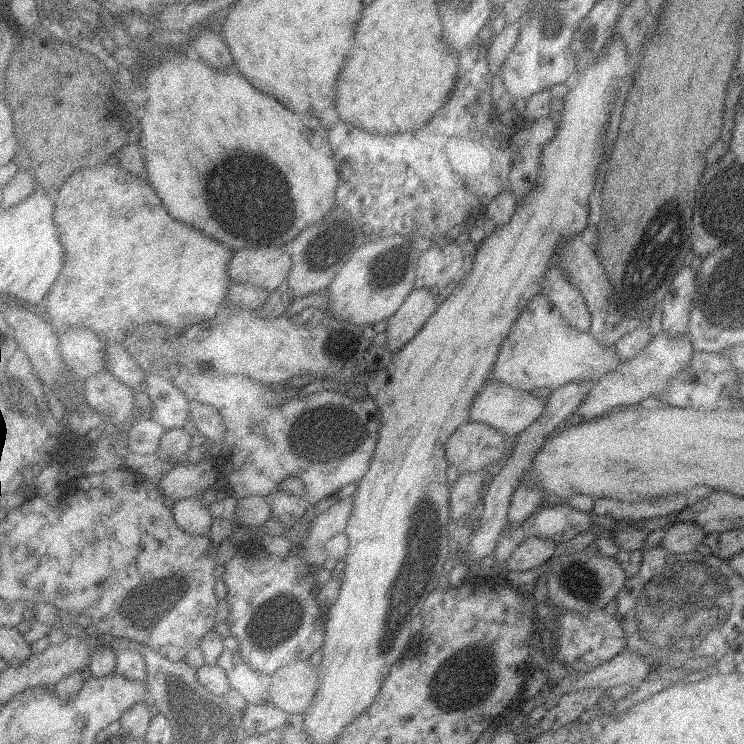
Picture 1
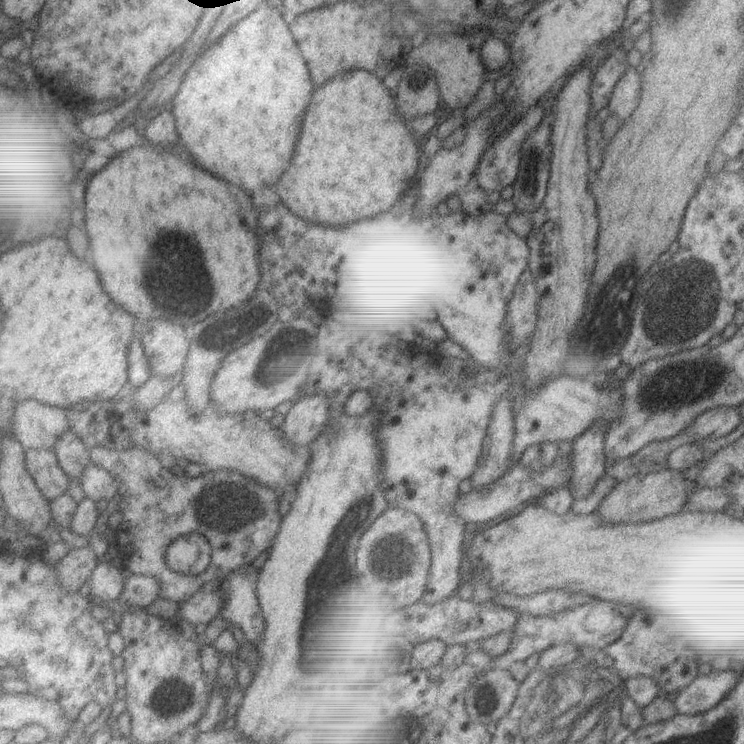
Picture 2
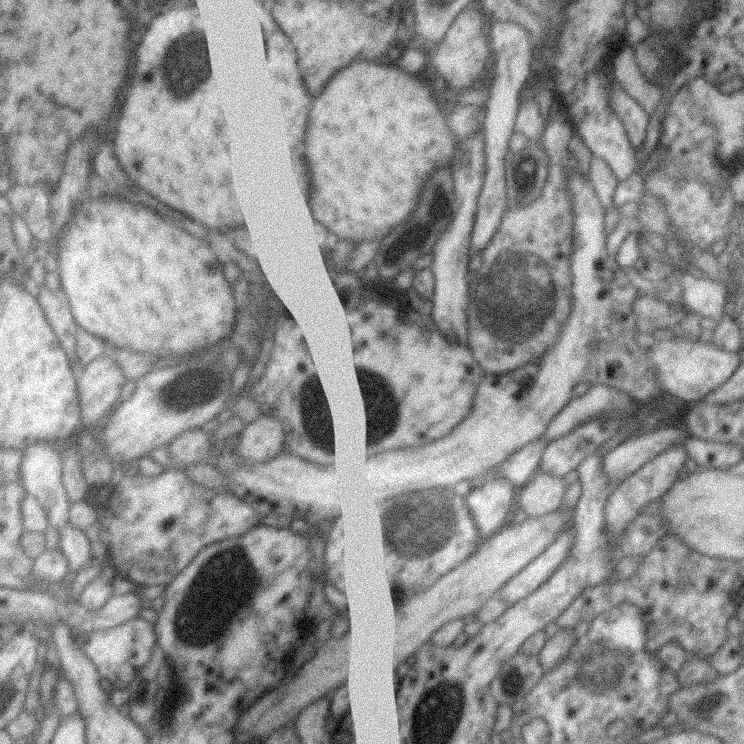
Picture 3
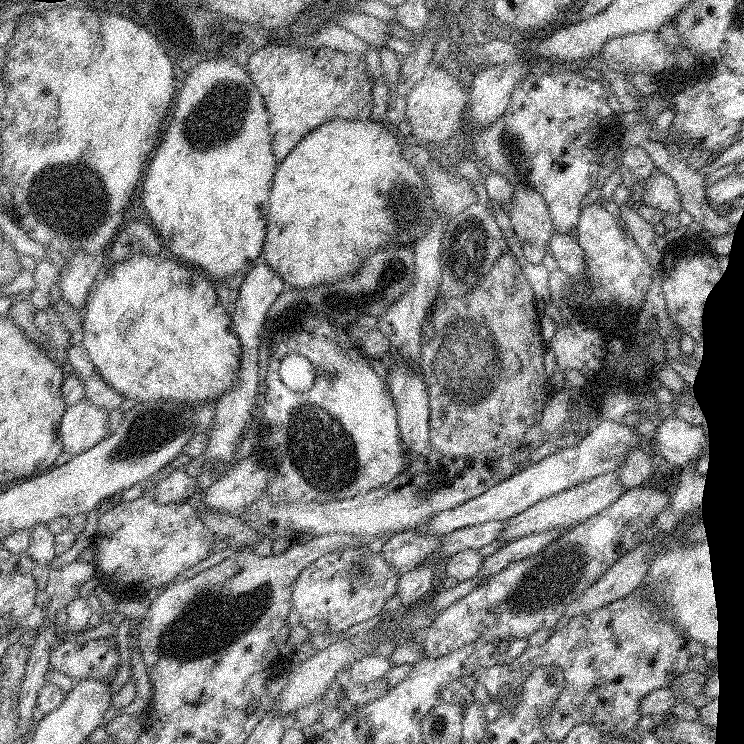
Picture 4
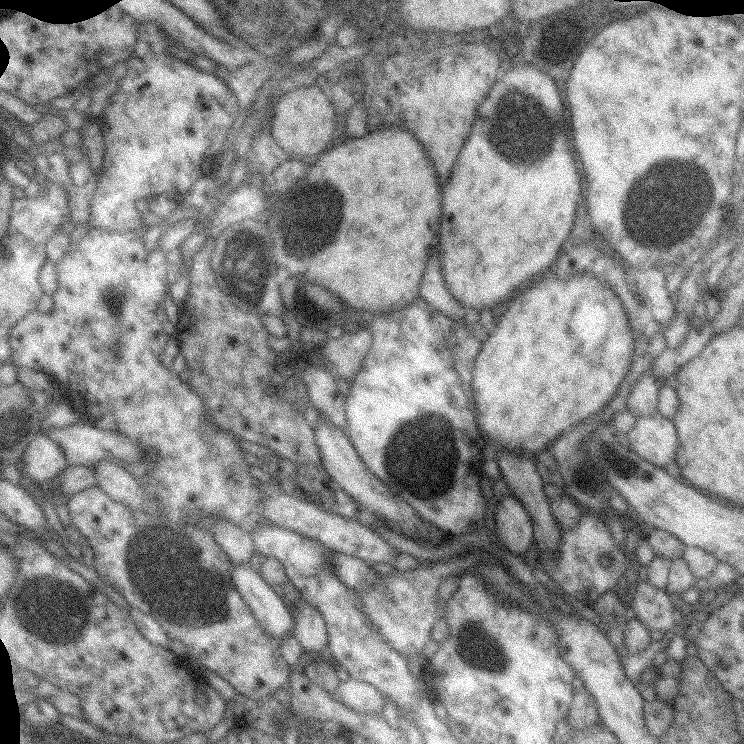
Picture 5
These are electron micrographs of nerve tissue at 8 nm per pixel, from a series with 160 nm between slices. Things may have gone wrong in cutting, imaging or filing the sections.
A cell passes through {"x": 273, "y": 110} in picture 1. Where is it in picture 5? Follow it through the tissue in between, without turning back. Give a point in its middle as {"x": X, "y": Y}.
{"x": 559, "y": 352}

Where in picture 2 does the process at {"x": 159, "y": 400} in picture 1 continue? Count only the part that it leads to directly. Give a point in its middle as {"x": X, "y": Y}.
{"x": 98, "y": 485}

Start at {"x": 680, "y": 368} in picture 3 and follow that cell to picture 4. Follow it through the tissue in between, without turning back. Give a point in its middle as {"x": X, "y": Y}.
{"x": 679, "y": 443}

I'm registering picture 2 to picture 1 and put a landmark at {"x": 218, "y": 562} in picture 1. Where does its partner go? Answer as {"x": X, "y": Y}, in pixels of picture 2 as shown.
{"x": 124, "y": 630}

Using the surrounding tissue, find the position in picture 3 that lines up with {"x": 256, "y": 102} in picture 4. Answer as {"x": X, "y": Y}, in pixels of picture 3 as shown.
{"x": 281, "y": 50}

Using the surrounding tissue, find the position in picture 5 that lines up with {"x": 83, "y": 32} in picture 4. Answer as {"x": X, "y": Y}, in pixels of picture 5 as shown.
{"x": 665, "y": 29}

